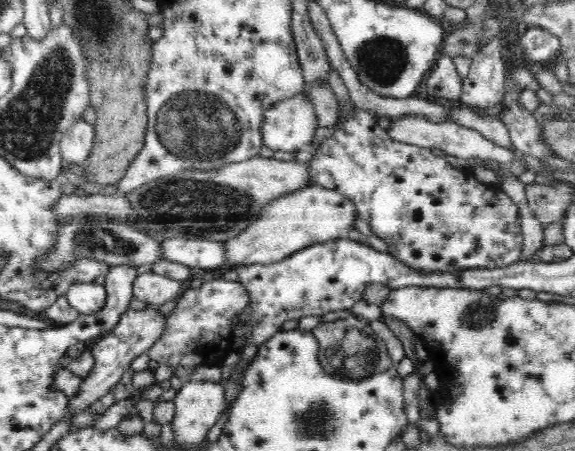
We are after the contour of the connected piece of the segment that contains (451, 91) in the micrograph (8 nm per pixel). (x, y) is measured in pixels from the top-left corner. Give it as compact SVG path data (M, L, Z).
M442 53L427 77L427 91L437 97L459 100L462 92L462 80L453 64L453 58Z

